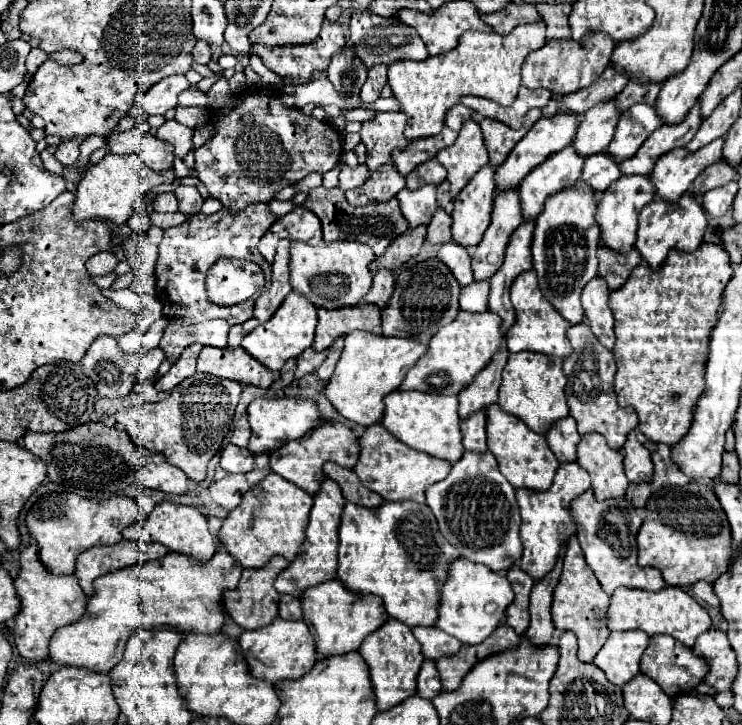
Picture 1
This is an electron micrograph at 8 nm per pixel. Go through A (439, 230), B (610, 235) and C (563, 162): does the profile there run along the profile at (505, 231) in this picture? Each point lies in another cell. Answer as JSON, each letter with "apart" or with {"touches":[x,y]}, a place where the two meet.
{"A":"apart","B":"apart","C":{"touches":[520,205]}}

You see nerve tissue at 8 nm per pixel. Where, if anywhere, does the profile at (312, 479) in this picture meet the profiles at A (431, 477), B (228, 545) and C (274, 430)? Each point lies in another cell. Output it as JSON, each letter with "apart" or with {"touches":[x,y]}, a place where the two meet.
{"A":{"touches":[358,454]},"B":{"touches":[293,483]},"C":{"touches":[296,439]}}

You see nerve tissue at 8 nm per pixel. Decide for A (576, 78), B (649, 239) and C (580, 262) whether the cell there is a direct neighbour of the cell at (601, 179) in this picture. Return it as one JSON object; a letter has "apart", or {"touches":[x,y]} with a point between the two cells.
{"A":"apart","B":"apart","C":{"touches":[591,189]}}

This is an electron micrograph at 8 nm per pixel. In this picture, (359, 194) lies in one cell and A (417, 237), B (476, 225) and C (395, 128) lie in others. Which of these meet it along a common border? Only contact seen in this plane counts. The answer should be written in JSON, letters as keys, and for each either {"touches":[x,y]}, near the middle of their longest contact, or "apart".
{"A":"apart","B":"apart","C":{"touches":[380,166]}}

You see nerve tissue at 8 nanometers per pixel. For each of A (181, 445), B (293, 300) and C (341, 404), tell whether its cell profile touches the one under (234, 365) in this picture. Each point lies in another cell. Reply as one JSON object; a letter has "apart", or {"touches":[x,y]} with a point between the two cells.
{"A":{"touches":[219,377]},"B":{"touches":[257,360]},"C":"apart"}

